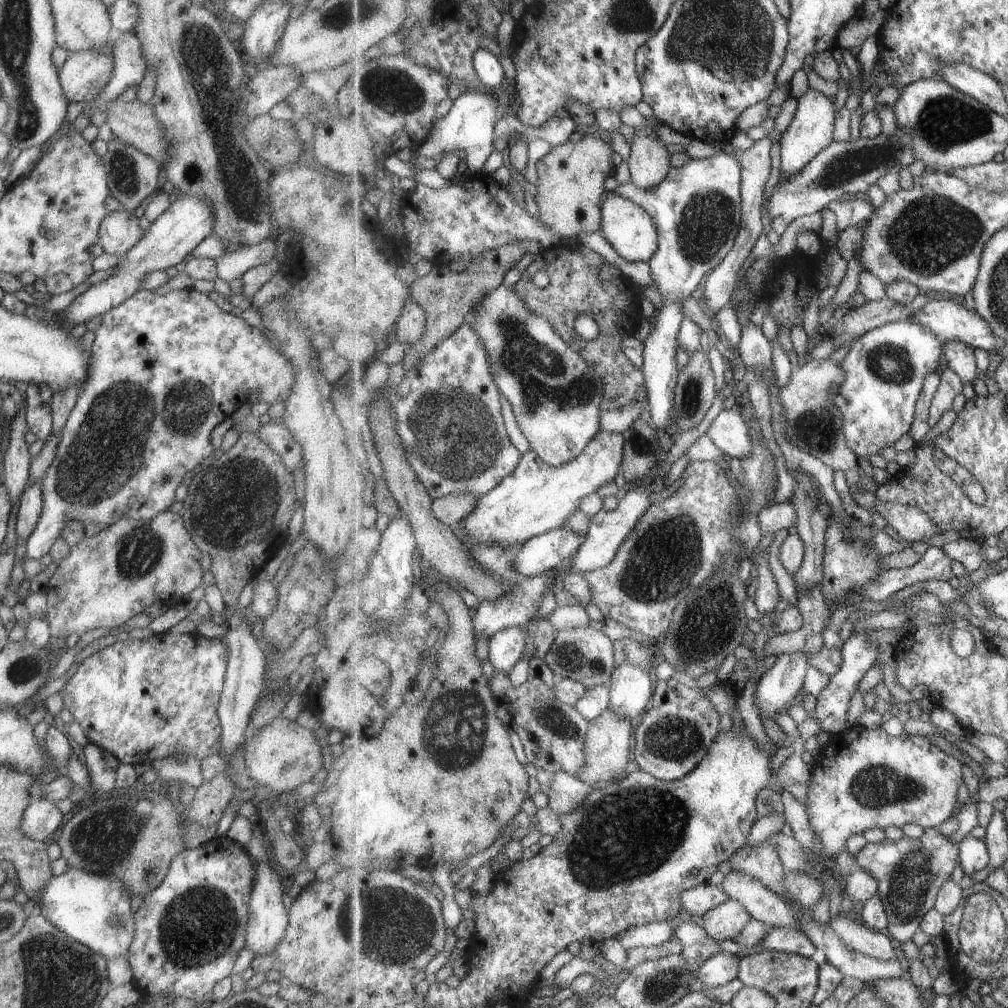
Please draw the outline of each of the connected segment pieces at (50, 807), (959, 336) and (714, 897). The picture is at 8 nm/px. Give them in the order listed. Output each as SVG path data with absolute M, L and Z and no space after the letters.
M31 798L30 806L22 814L20 828L24 836L46 842L62 826L62 820L64 815L52 800Z
M951 296L934 297L933 301L929 302L929 305L926 306L924 310L920 310L920 312L912 318L912 321L920 322L922 326L926 326L926 328L930 328L932 332L936 332L942 342L948 343L950 340L962 340L978 348L983 347L990 352L998 352L998 350L1004 348L1005 345L1003 340L1000 340L995 334L994 328L990 326L990 322L988 322L977 309L968 310L962 300L952 298Z
M704 883L693 888L686 890L682 894L684 898L684 908L694 914L694 916L704 917L710 910L728 902L731 899L730 893L723 886L714 886L714 884Z

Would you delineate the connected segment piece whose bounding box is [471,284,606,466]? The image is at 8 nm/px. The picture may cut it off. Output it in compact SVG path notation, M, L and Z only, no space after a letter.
M502 284L476 307L476 321L472 328L484 338L490 354L491 369L503 395L511 403L521 430L527 437L530 448L539 452L550 466L562 466L576 460L595 440L602 427L604 411L604 379L593 366L574 350L552 326L546 316L530 310L528 302L516 292L516 285Z

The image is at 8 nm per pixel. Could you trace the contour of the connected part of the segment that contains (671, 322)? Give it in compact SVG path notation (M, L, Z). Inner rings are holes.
M716 154L712 158L692 159L687 164L673 168L668 178L658 186L650 189L640 188L638 184L631 182L620 185L615 190L616 194L640 203L640 206L652 214L660 232L660 250L652 258L654 278L658 282L660 292L664 294L666 306L659 312L653 321L652 331L646 340L646 364L643 369L648 380L651 412L653 416L653 428L656 432L668 430L668 426L676 419L676 388L679 386L680 360L678 360L678 336L683 328L686 318L684 314L684 302L690 296L699 296L709 274L715 271L726 257L735 249L743 222L743 180L744 166L736 154Z

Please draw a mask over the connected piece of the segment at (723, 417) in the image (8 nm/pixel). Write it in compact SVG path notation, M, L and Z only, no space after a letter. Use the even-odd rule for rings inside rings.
M723 409L706 432L726 454L741 460L748 458L754 450L749 420L744 417L738 409Z

